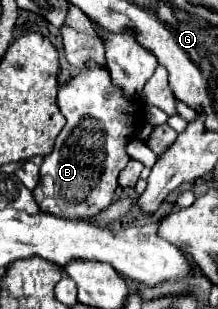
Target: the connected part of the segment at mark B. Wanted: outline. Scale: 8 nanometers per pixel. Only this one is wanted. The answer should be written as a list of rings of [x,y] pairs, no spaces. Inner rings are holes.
[[[89,63],[73,81],[59,89],[59,109],[67,123],[55,139],[51,155],[43,159],[41,181],[33,197],[41,211],[63,219],[93,217],[111,205],[117,189],[117,175],[127,165],[127,143],[145,123],[141,103],[127,101],[119,87],[111,83],[109,71]]]

